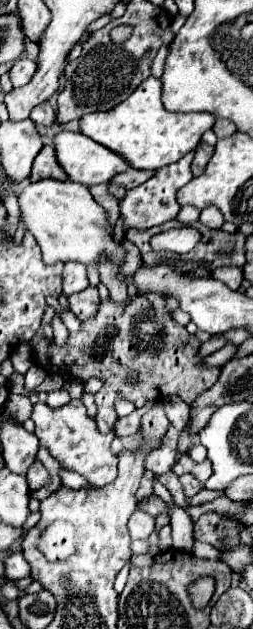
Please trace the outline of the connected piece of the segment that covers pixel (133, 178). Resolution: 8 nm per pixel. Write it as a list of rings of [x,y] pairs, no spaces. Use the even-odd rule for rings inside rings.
[[[129,168],[127,172],[123,172],[121,176],[115,176],[111,182],[115,184],[121,184],[125,188],[135,188],[135,186],[141,186],[143,182],[147,182],[155,172],[149,172],[149,170],[135,170],[135,168]]]

